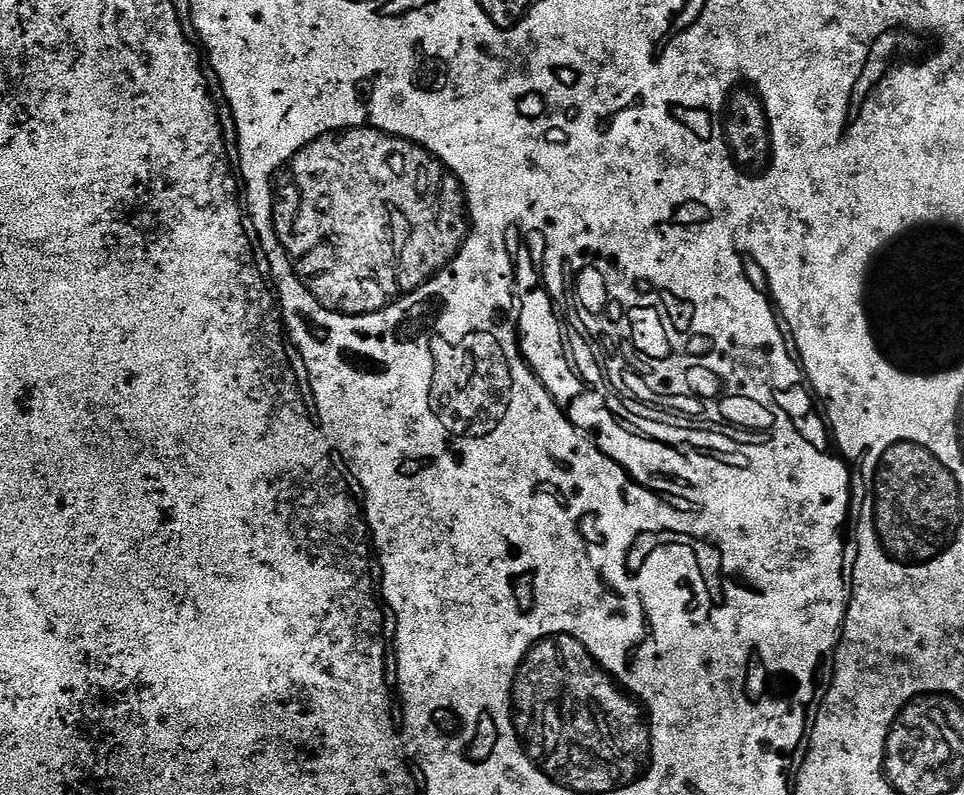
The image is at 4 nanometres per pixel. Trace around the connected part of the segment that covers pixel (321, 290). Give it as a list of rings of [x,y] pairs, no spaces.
[[[366,118],[360,124],[340,124],[340,128],[316,132],[300,148],[288,152],[268,175],[268,225],[276,228],[278,242],[292,260],[292,276],[296,284],[306,286],[320,312],[340,316],[340,320],[380,316],[440,280],[464,256],[464,248],[452,240],[464,228],[464,220],[472,220],[472,212],[460,208],[464,200],[468,200],[468,192],[460,192],[460,176],[448,176],[448,160],[440,152]]]

